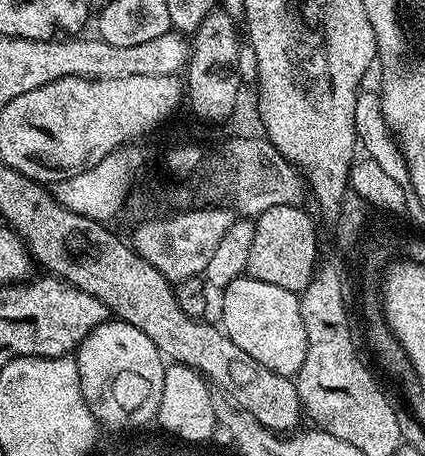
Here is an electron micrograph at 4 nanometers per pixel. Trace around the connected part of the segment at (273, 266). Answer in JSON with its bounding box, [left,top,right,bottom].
[246,204,321,295]

